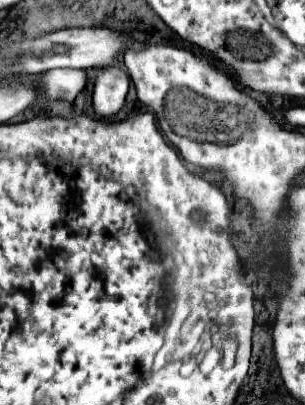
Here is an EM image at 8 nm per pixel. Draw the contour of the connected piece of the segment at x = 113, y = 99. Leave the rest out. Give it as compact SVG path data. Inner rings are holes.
M105 66L97 70L95 86L93 86L93 108L99 118L109 120L115 116L127 96L129 76L117 66Z

